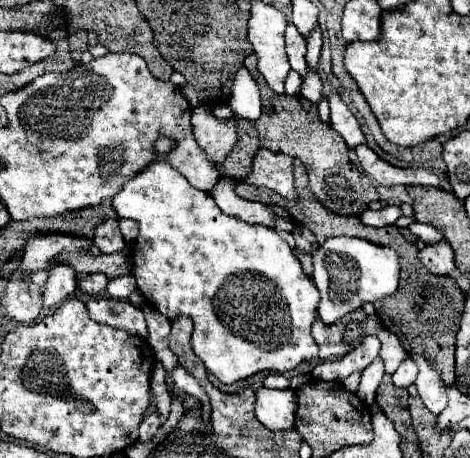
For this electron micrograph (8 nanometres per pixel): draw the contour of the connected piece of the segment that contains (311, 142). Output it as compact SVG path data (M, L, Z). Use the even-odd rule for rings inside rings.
M248 54L244 64L250 72L258 78L260 94L264 102L264 114L258 118L256 130L260 134L262 148L268 148L272 152L284 152L292 158L302 160L306 164L306 172L310 176L310 188L314 196L332 212L344 214L344 216L358 216L362 210L368 208L372 200L380 200L372 180L348 158L348 146L342 140L342 136L326 122L320 120L318 108L314 102L308 102L304 96L288 96L288 94L276 94L268 88L266 80L256 68L256 54Z

